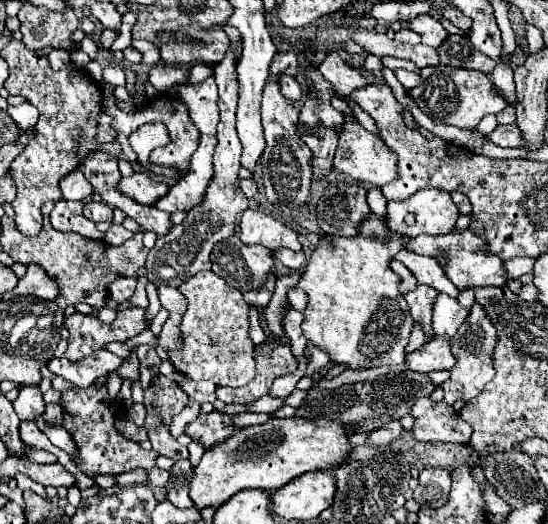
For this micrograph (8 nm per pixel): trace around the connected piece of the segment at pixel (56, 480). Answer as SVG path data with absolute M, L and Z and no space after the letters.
M21 460L19 472L27 474L31 480L35 480L43 486L71 488L75 484L75 476L71 472L67 472L67 468L61 466L59 462L55 462L55 464L31 464L27 460Z

